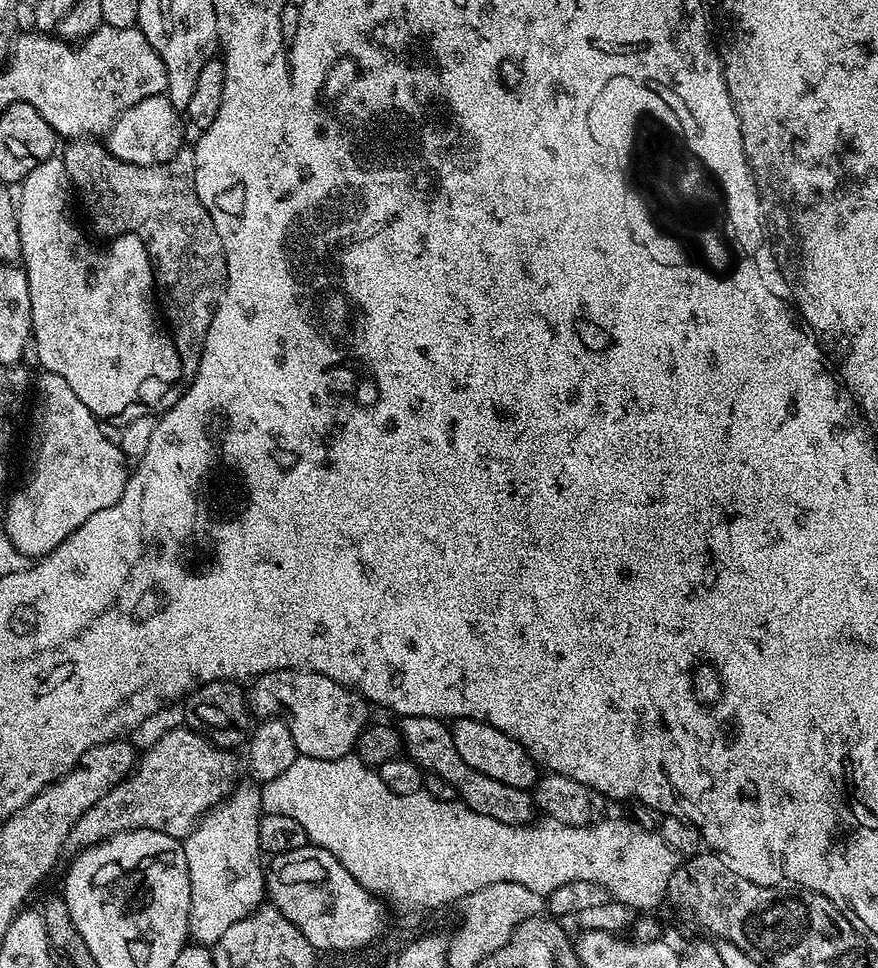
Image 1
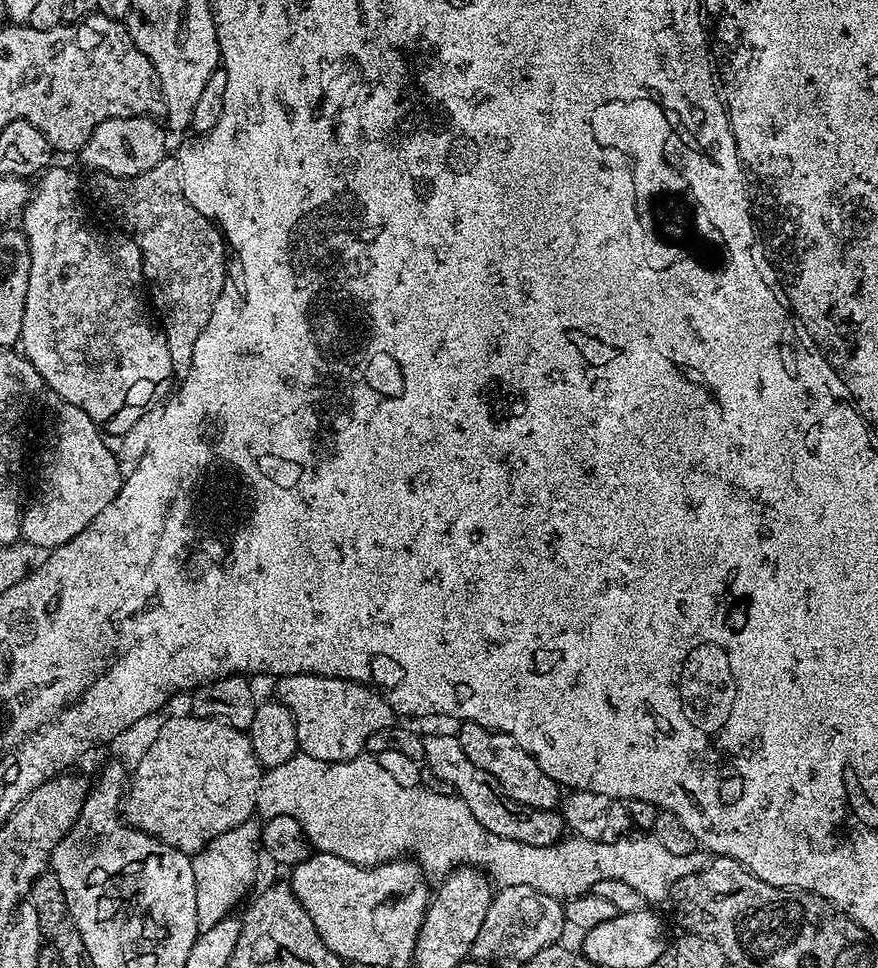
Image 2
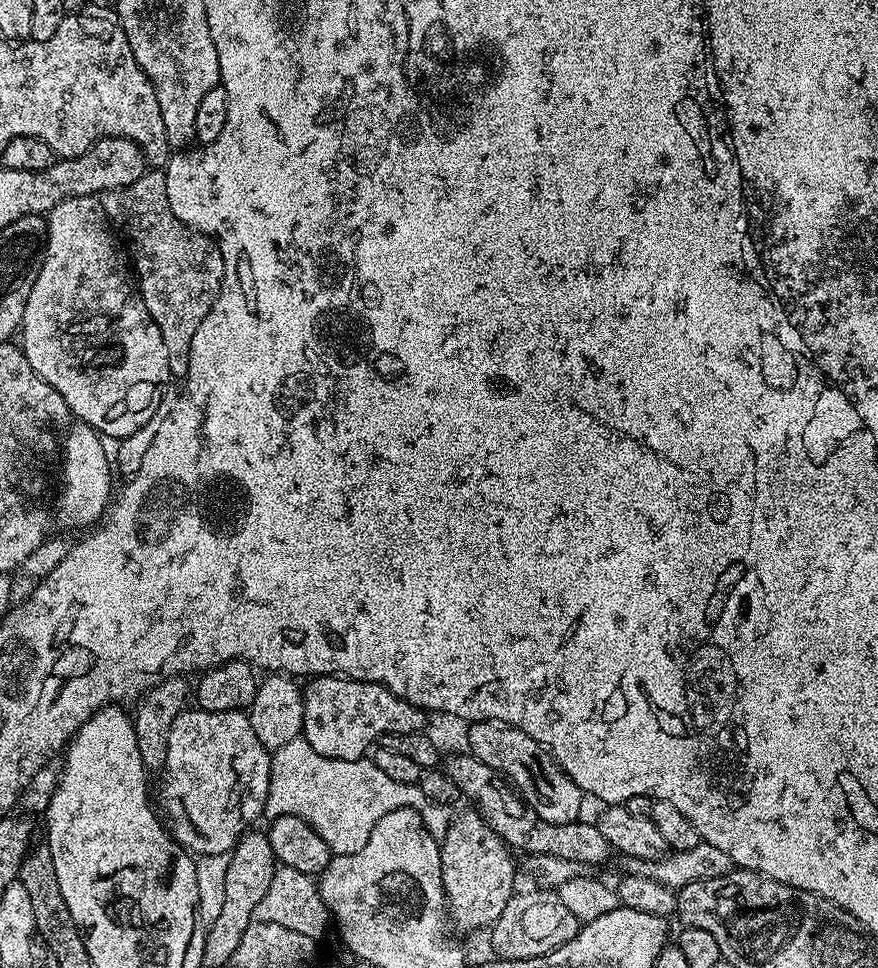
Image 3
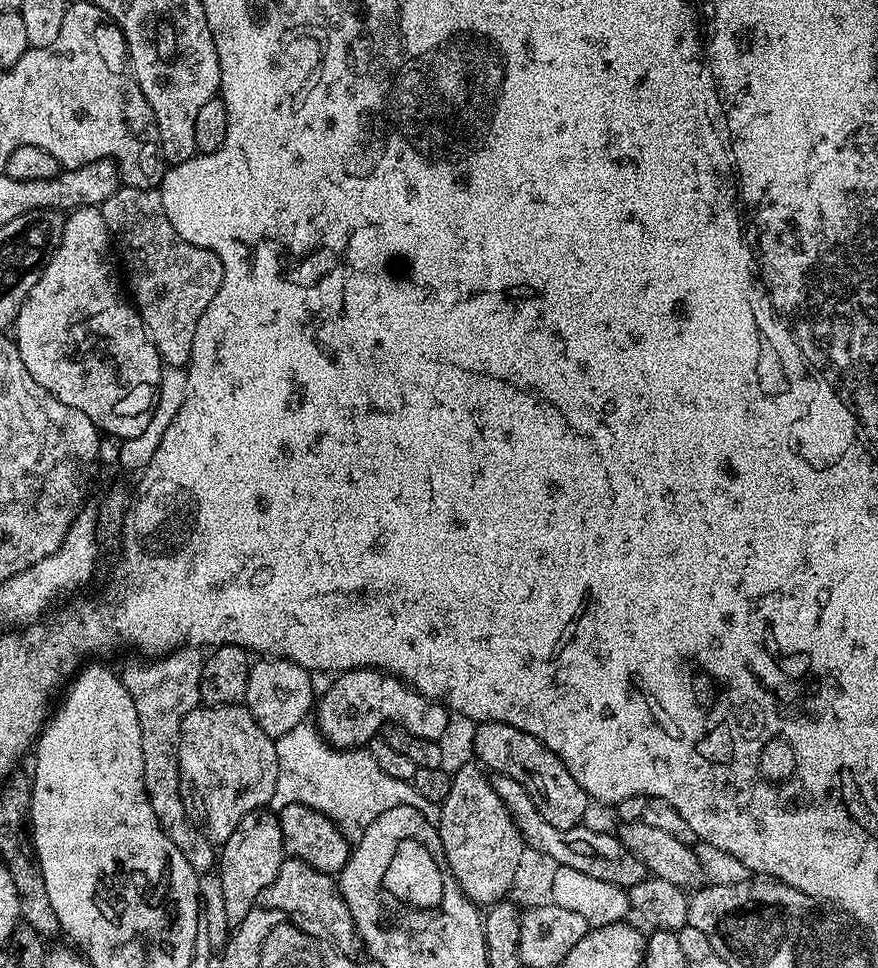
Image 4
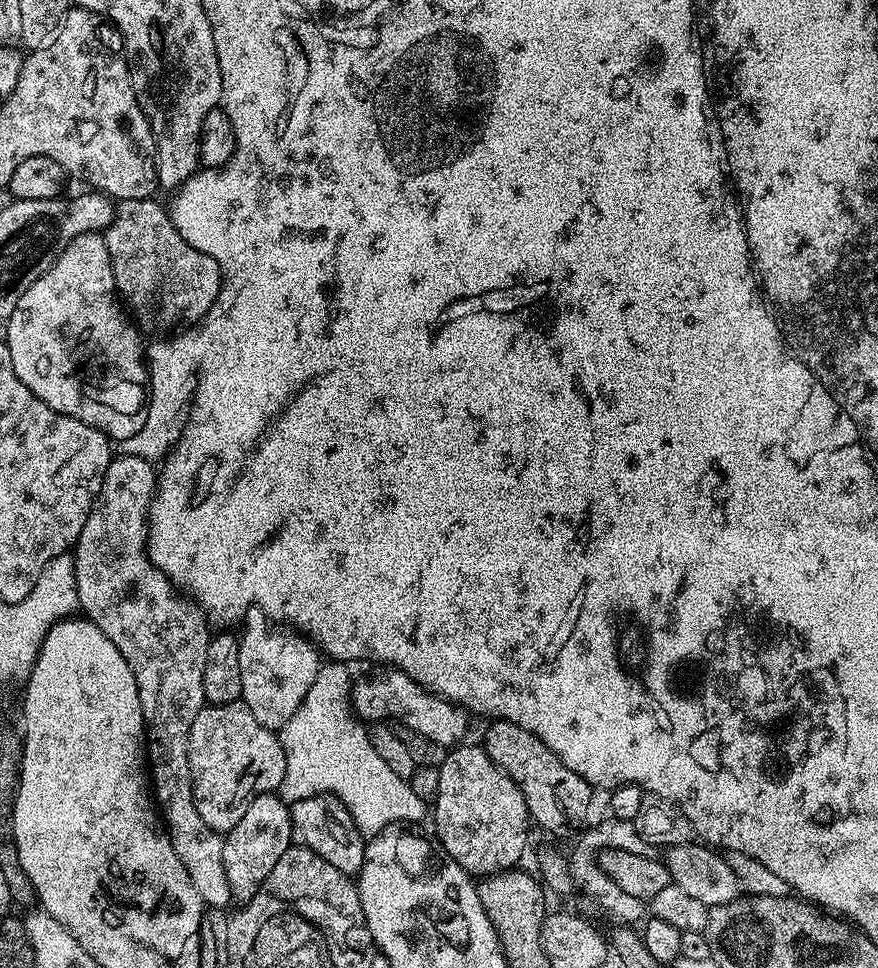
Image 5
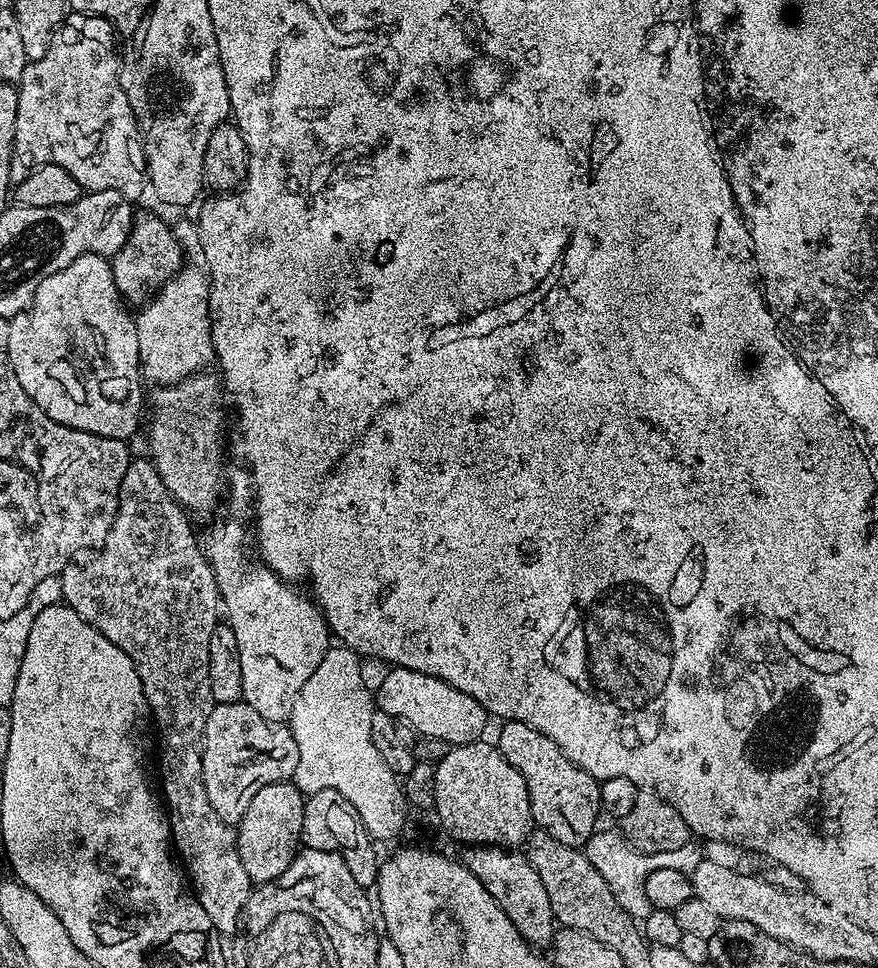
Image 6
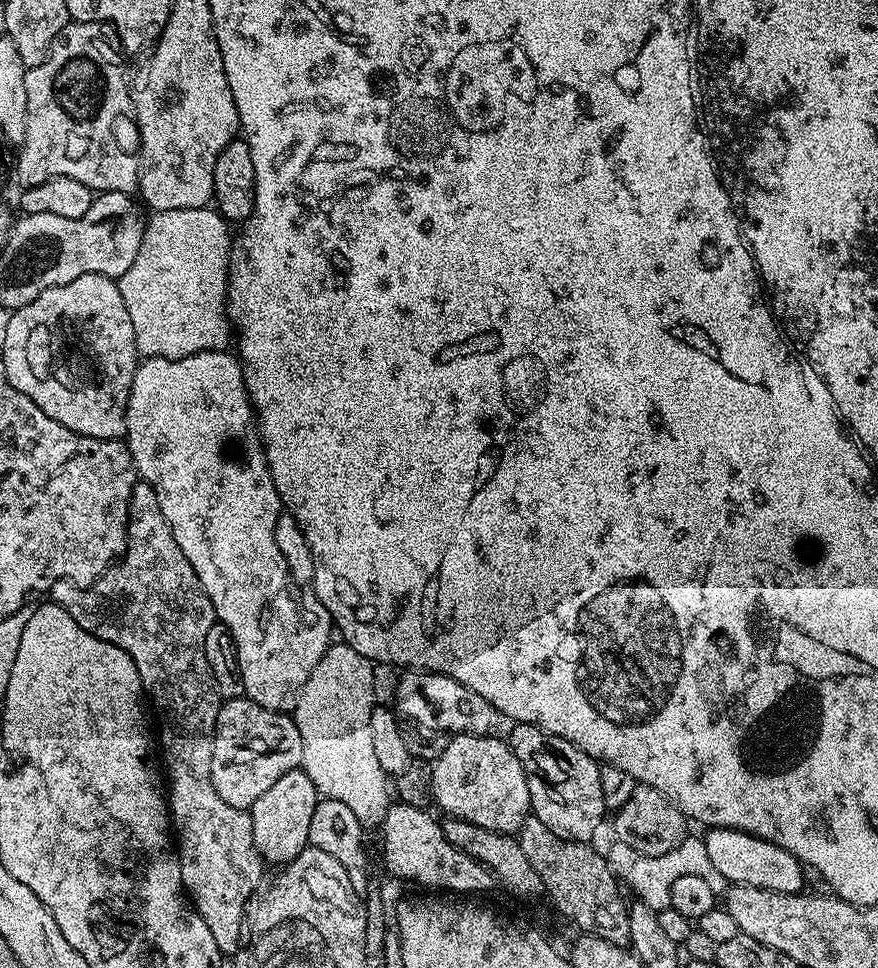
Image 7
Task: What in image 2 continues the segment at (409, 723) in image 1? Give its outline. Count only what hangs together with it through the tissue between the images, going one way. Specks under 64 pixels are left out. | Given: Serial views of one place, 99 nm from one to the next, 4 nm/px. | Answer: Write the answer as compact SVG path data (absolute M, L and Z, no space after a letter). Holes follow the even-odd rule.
M455 735L427 736L424 741L423 763L441 780L449 784L451 791L470 806L474 818L488 832L502 838L510 838L514 842L522 842L530 846L550 846L565 835L566 825L559 811L550 808L535 808L514 802L502 790L502 786L486 770L478 770L466 754L462 754L462 746Z

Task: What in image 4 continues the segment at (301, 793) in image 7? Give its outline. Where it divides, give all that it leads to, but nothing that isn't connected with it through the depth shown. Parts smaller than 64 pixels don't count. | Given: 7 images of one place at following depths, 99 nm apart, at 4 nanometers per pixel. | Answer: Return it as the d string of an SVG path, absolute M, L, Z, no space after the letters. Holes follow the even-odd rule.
M257 810L246 814L238 826L234 826L234 834L226 838L226 842L218 852L218 875L222 882L222 902L226 902L226 922L235 926L250 914L257 898L278 878L278 870L282 870L282 862L286 858L282 842L282 826L279 815L272 810Z

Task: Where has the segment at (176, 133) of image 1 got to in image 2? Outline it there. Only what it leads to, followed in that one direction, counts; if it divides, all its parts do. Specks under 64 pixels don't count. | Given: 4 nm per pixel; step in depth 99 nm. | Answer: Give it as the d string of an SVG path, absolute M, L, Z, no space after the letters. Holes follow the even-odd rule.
M150 116L110 118L90 134L88 143L80 149L78 159L93 173L105 172L111 176L137 176L148 172L166 159L164 152L166 128L159 119Z

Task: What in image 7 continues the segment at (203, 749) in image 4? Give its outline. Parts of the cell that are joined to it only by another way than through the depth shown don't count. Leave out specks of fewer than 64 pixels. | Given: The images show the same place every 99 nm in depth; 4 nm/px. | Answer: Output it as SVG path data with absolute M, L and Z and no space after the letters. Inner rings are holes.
M228 698L221 703L220 713L216 719L216 737L212 741L214 742L214 754L212 755L212 781L214 782L214 790L218 790L218 798L222 798L222 802L227 802L228 805L235 808L251 809L252 804L258 802L258 798L262 798L262 794L266 794L266 790L270 790L270 786L274 786L274 782L278 782L278 778L282 778L282 774L301 767L304 762L302 734L298 730L295 719L287 712L266 710L247 698Z

